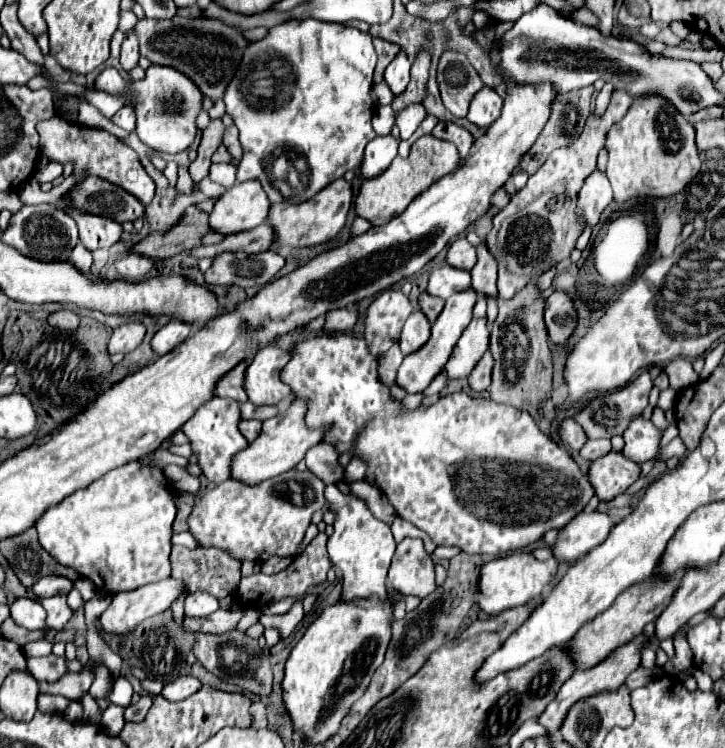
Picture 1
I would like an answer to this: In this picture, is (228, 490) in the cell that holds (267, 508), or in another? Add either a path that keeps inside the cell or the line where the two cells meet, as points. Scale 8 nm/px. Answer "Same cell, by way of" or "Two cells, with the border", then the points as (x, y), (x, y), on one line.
Same cell, by way of (248, 495)

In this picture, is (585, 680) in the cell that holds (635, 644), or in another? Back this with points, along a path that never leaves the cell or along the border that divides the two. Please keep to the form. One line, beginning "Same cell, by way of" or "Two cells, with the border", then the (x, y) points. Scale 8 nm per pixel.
Same cell, by way of (609, 667)

